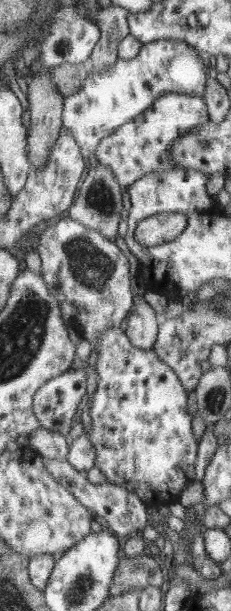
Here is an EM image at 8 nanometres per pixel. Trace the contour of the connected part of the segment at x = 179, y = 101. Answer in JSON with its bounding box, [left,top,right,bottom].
[91,92,211,192]

